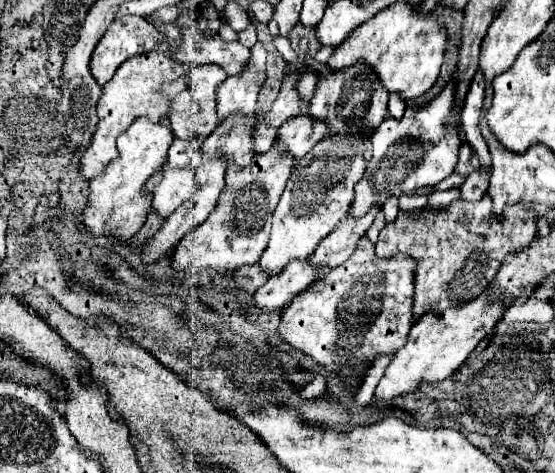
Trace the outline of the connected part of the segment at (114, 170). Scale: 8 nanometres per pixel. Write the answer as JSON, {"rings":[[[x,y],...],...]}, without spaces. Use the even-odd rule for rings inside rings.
{"rings":[[[145,116],[135,118],[131,128],[127,128],[117,138],[119,156],[111,160],[105,170],[89,182],[91,194],[83,218],[91,234],[115,234],[121,240],[129,240],[139,232],[151,208],[151,192],[145,190],[145,184],[167,162],[167,150],[173,138],[173,130],[167,124],[151,122]]]}

